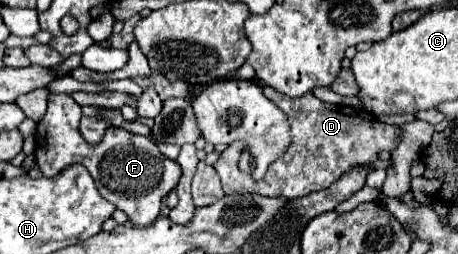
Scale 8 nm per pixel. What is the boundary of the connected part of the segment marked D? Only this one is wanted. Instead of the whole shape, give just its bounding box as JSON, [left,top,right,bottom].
[214,86,400,198]

